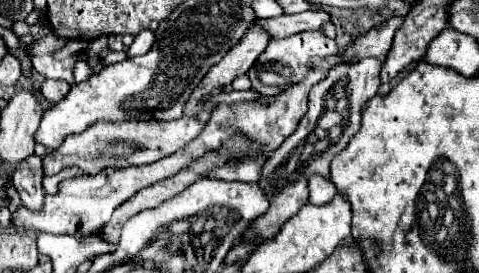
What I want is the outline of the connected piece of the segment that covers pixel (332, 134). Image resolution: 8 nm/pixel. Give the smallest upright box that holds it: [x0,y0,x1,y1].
[240,58,382,244]

